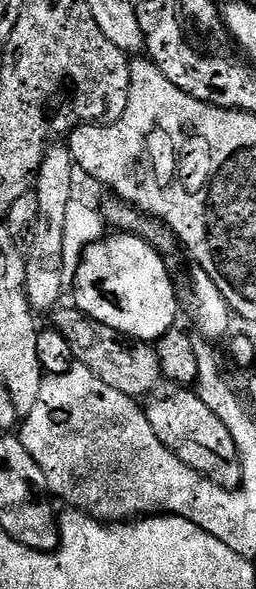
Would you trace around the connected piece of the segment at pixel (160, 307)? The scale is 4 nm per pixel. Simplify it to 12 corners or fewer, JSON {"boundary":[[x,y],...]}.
{"boundary":[[114,232],[85,248],[72,304],[130,339],[174,328],[166,258]]}

